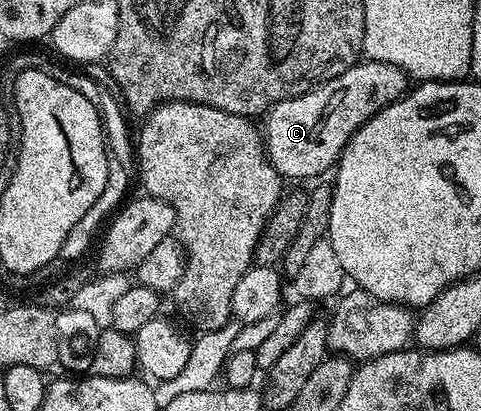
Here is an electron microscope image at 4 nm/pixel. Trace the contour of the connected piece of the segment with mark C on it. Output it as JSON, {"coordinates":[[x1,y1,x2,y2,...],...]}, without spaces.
{"coordinates":[[359,61,344,73,337,75,335,79,318,84,313,91,306,91,303,95,280,101,265,112,266,124,261,124,260,127,264,136,266,155,270,158,271,165,286,181,314,178,317,180,322,177,317,175,324,174,326,170,329,172,337,164,347,141,358,132,360,125,367,123,380,109,396,102,400,96,406,94,407,90,408,76,396,65]]}

